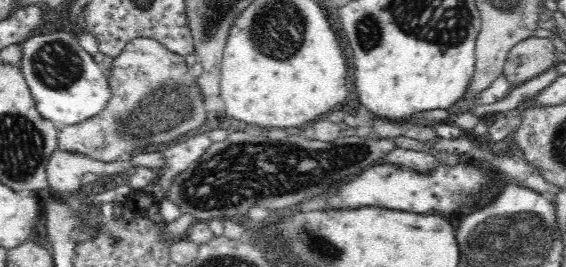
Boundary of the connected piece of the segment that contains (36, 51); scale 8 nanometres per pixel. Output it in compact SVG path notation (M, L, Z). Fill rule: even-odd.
M71 31L42 33L20 43L23 78L39 113L59 127L78 125L99 115L112 99L107 71L93 55L85 52Z

